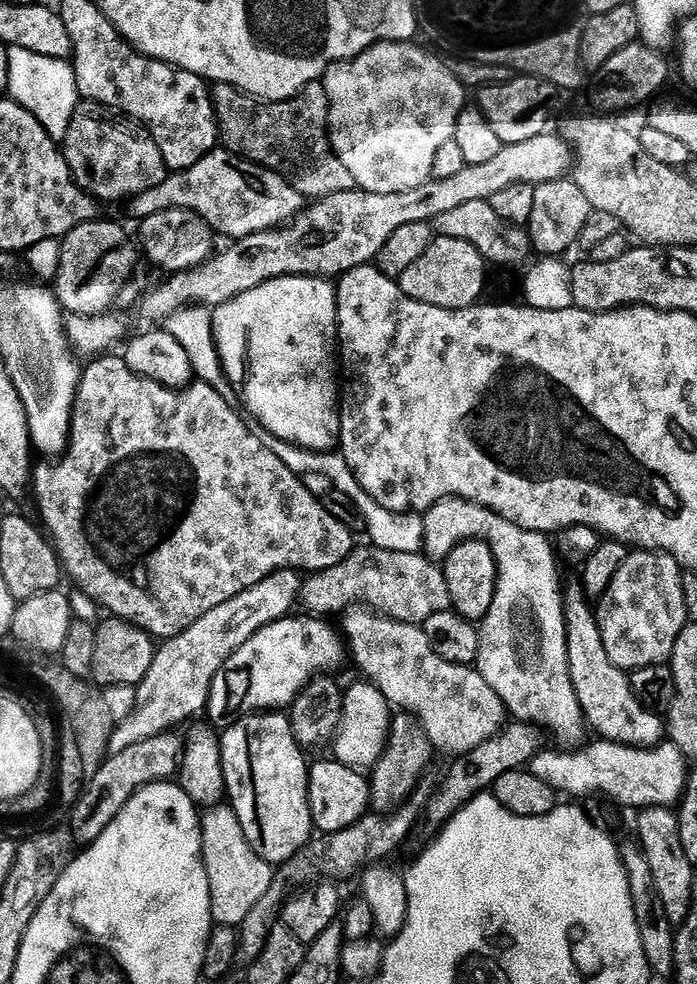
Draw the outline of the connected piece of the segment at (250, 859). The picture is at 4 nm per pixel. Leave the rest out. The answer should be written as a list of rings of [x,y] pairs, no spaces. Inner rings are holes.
[[[221,806],[205,813],[200,826],[200,853],[210,882],[212,919],[219,927],[235,929],[262,902],[262,894],[274,883],[273,865],[266,863],[246,842],[236,812],[230,806]]]

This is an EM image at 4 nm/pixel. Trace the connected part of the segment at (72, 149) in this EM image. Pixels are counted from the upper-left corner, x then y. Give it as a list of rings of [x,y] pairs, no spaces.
[[[84,102],[72,115],[70,130],[62,141],[64,160],[76,183],[97,201],[121,200],[154,190],[170,175],[158,150],[158,142],[139,120],[125,116],[103,104]]]

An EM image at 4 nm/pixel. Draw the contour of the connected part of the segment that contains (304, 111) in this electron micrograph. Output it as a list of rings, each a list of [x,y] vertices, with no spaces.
[[[323,83],[307,84],[291,100],[271,102],[257,100],[247,92],[238,91],[232,84],[215,85],[211,93],[212,105],[216,111],[218,140],[227,151],[249,160],[252,164],[261,164],[271,172],[277,172],[283,180],[288,181],[290,186],[294,186],[294,190],[298,190],[298,194],[302,194],[312,202],[326,198],[330,194],[351,192],[356,188],[350,170],[346,170],[346,165],[332,149],[332,137],[328,135],[328,99]]]

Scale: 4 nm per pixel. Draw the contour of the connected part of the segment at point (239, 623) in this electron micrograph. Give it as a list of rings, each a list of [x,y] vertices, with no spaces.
[[[276,572],[270,578],[266,578],[262,582],[258,582],[258,586],[250,586],[250,590],[246,590],[242,594],[238,594],[234,598],[230,598],[230,602],[222,602],[222,606],[218,606],[215,610],[210,610],[210,614],[202,614],[202,618],[198,618],[198,622],[194,622],[194,626],[190,626],[190,630],[182,630],[182,634],[178,634],[177,636],[172,636],[169,640],[163,641],[156,648],[156,656],[152,660],[152,665],[150,666],[150,670],[146,674],[146,678],[139,684],[139,686],[135,689],[136,692],[136,709],[133,710],[132,713],[129,714],[128,720],[121,719],[119,721],[118,727],[112,732],[112,742],[109,748],[111,754],[122,754],[122,750],[126,750],[130,746],[134,746],[138,742],[142,742],[146,738],[154,738],[155,736],[163,736],[167,733],[176,722],[180,722],[182,720],[191,721],[193,718],[191,716],[196,716],[205,711],[208,706],[208,700],[211,698],[211,686],[214,682],[214,678],[216,675],[224,668],[224,663],[233,656],[238,649],[243,646],[246,641],[254,634],[258,634],[258,630],[262,630],[266,627],[267,624],[272,624],[276,620],[285,619],[286,611],[284,612],[284,579],[286,579],[285,573]]]

